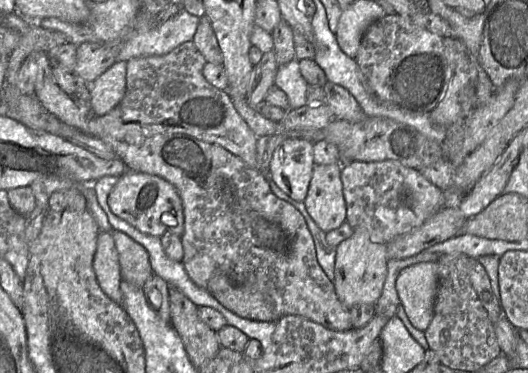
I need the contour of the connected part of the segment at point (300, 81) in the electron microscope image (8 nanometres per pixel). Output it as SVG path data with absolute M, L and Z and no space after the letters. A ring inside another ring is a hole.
M297 59L278 66L274 85L286 94L290 109L297 109L304 105L308 106L306 105L306 89L308 84L300 73Z

